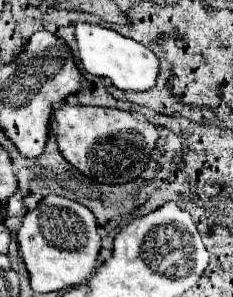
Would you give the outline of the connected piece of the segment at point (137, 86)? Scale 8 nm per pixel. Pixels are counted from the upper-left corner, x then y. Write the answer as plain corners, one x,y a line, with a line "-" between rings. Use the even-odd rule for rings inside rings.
83,22
75,24
75,40
77,40
77,48
79,48
79,60
89,74
111,78
111,82
119,90
143,92
143,90
153,88
153,84
157,80
157,72
159,72
159,60
143,44
139,44
131,38
125,38
99,24
83,24

